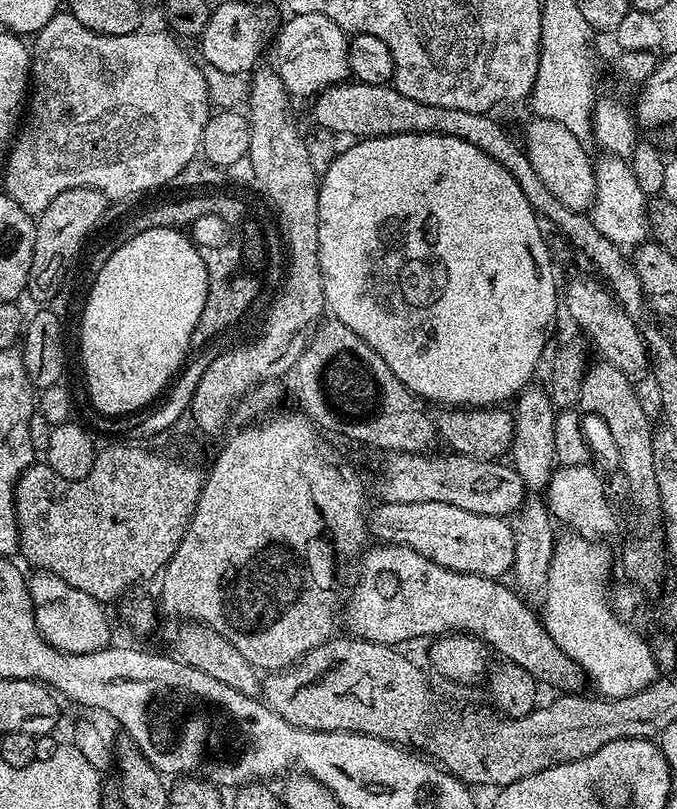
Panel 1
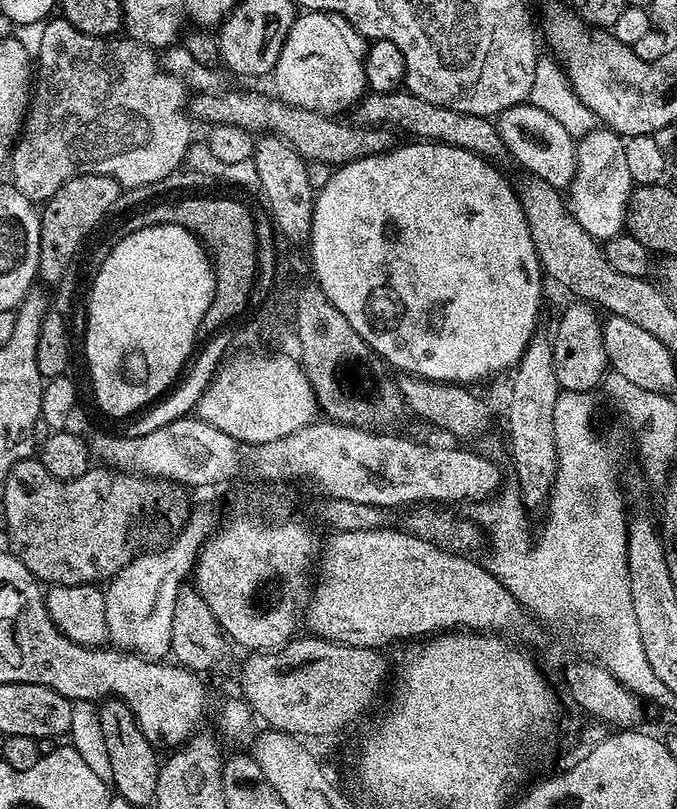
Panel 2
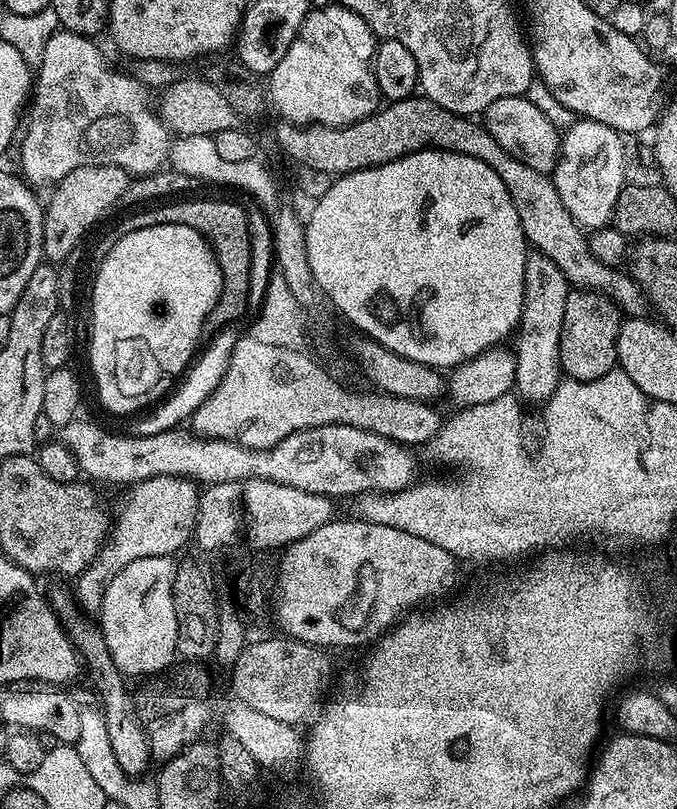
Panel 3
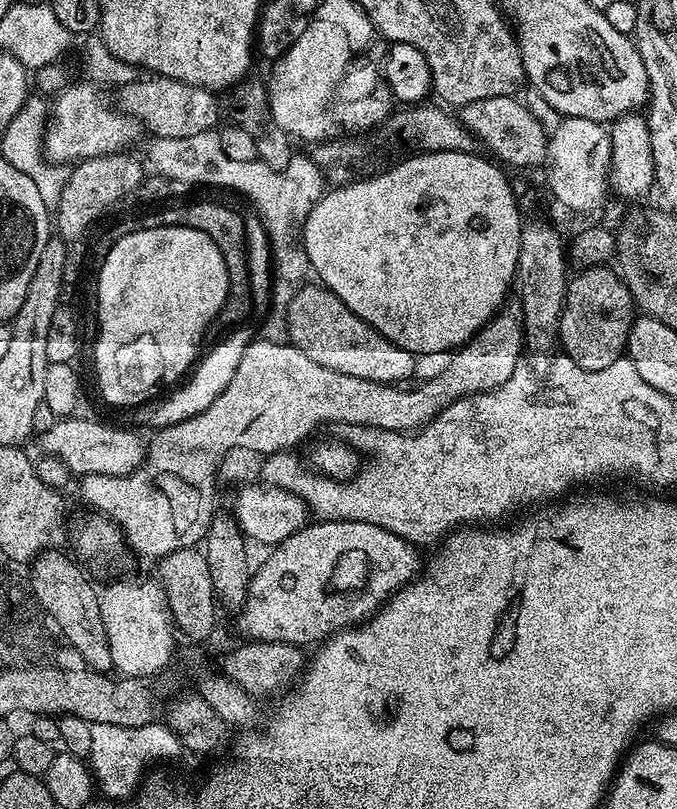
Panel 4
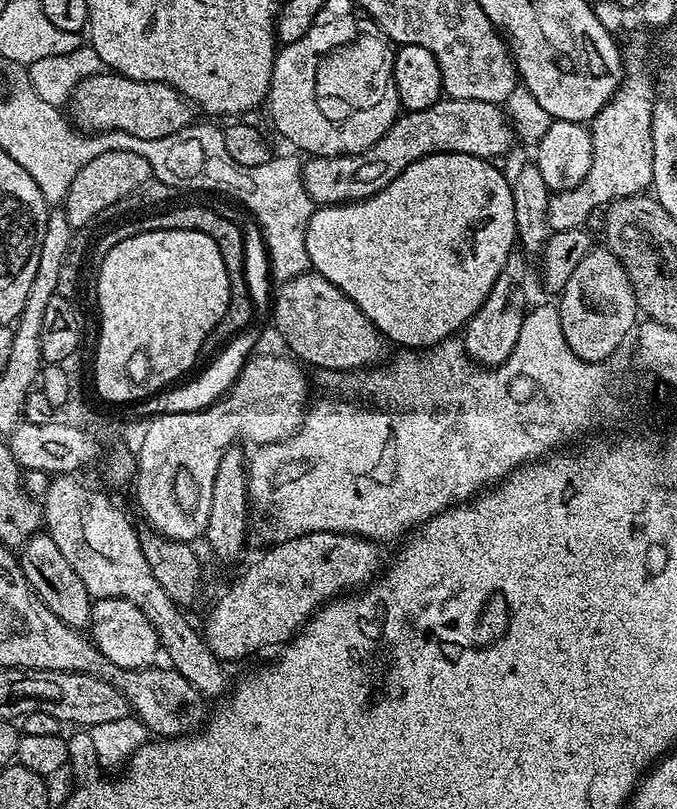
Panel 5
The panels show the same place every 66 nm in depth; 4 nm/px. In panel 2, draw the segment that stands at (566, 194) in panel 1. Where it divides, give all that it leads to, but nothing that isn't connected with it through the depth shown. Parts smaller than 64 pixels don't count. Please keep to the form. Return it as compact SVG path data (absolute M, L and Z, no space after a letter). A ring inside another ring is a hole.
M525 102L518 106L510 106L500 113L495 121L496 128L506 142L506 148L514 161L524 167L525 173L542 178L550 182L550 186L564 190L571 185L576 173L577 141L566 132L565 127L552 118L538 106Z

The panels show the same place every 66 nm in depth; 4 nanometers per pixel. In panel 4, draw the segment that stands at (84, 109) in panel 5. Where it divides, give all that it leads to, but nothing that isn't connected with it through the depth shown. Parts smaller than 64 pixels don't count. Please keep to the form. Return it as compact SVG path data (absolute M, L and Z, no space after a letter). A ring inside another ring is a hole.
M149 75L120 86L115 94L117 96L114 96L114 100L120 111L139 120L141 129L145 133L152 132L153 137L193 137L194 134L213 131L221 123L222 104L221 101L220 104L216 101L219 100L217 93L186 82L178 82L174 78Z

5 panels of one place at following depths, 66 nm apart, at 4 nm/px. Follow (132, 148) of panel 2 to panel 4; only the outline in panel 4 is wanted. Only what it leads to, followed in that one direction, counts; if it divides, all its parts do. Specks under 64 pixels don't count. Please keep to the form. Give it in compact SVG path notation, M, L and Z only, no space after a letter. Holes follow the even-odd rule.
M69 83L61 88L50 104L48 126L44 134L44 153L49 161L58 165L68 166L100 155L123 153L142 137L140 121L120 111L101 85L81 83Z

